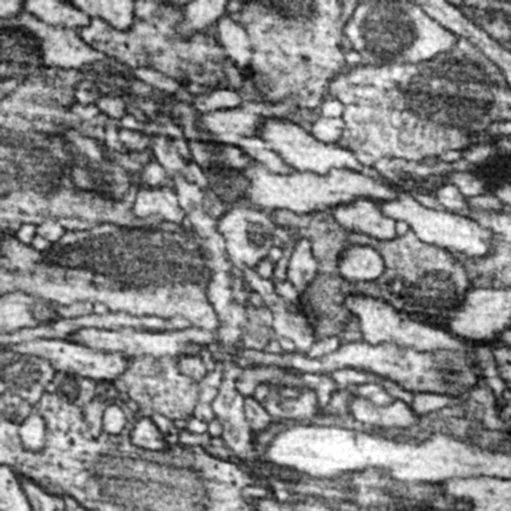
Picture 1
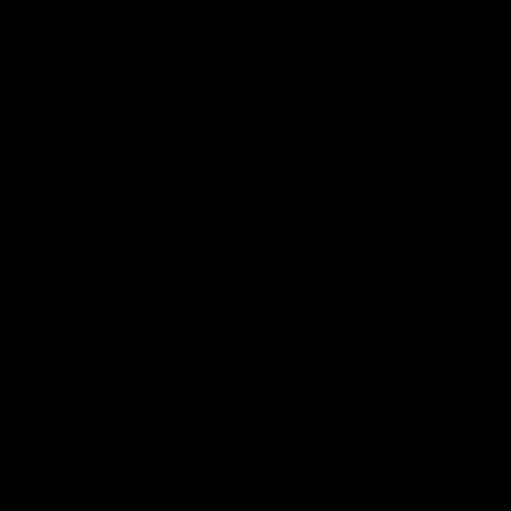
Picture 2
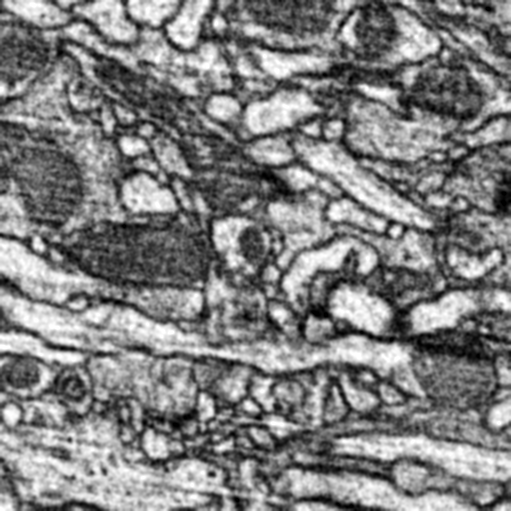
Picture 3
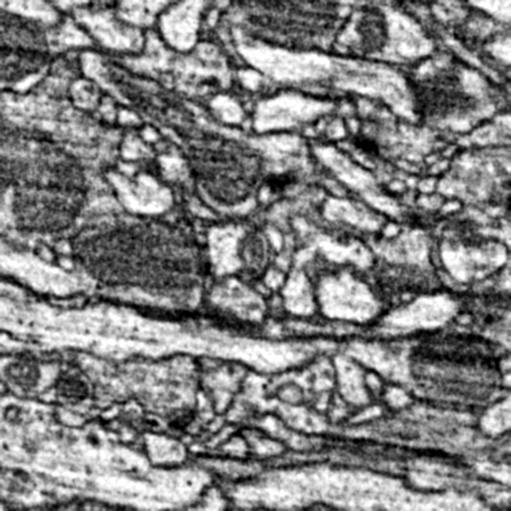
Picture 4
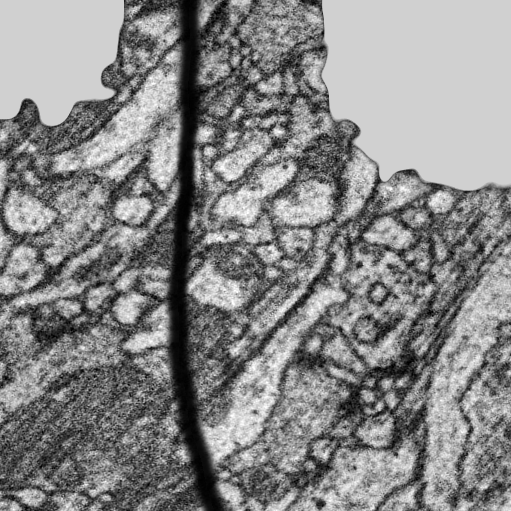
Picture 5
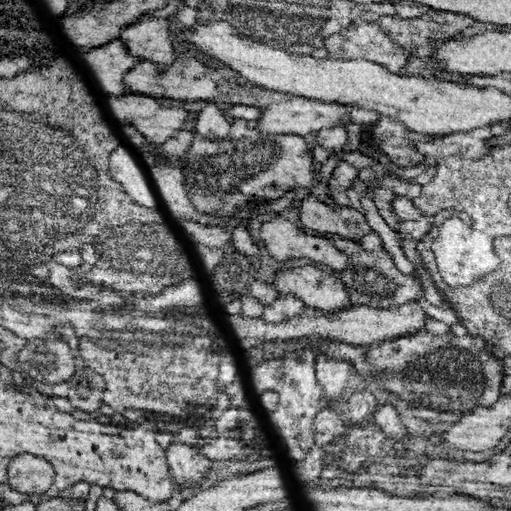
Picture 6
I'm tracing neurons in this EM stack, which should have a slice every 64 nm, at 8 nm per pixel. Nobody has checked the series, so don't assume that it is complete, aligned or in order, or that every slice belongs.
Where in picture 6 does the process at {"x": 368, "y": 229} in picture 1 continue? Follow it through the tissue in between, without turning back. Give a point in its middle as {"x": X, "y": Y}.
{"x": 346, "y": 222}

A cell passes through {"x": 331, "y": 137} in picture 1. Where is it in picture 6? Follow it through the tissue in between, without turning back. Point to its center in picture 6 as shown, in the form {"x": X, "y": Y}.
{"x": 334, "y": 139}

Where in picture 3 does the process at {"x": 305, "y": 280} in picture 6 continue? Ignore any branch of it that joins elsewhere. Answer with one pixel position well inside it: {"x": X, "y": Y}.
{"x": 366, "y": 311}

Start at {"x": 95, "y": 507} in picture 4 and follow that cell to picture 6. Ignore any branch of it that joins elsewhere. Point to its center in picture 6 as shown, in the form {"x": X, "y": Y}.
{"x": 140, "y": 508}

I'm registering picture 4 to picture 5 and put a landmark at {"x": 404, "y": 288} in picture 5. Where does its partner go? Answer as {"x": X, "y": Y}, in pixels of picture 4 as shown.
{"x": 307, "y": 412}

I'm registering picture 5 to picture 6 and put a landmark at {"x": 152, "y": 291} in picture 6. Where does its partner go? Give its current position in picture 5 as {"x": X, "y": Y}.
{"x": 210, "y": 388}

